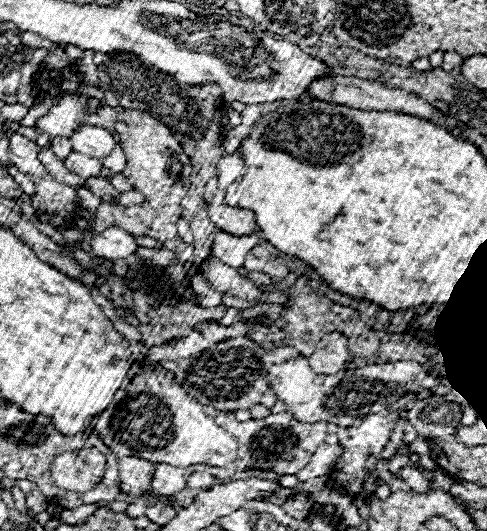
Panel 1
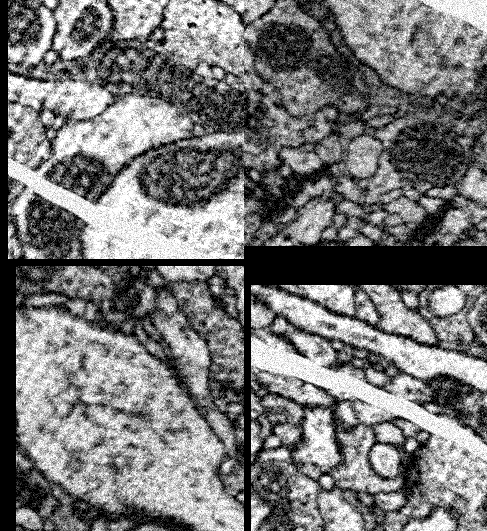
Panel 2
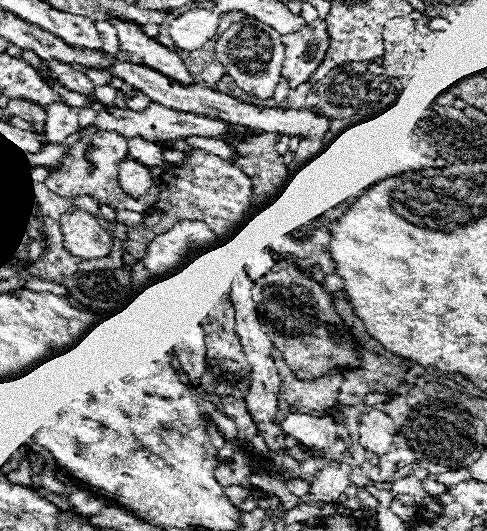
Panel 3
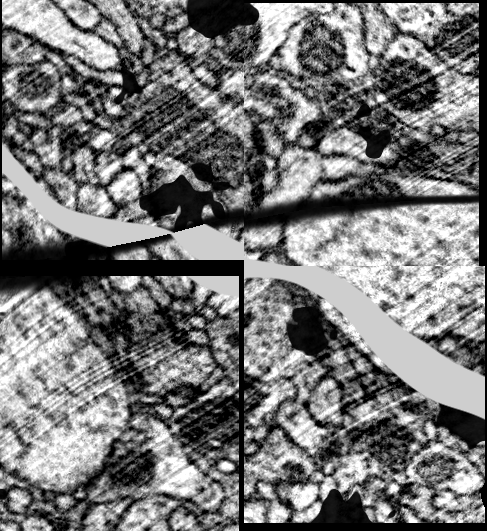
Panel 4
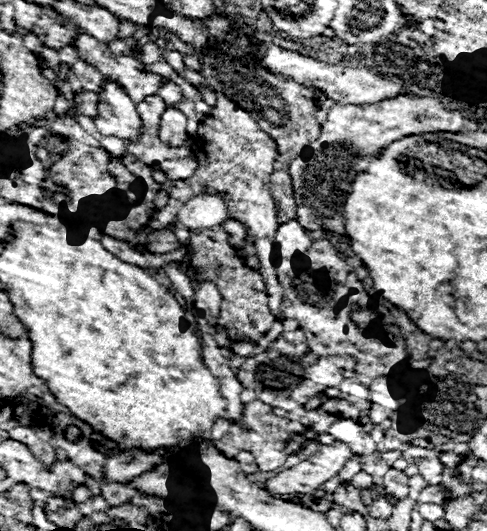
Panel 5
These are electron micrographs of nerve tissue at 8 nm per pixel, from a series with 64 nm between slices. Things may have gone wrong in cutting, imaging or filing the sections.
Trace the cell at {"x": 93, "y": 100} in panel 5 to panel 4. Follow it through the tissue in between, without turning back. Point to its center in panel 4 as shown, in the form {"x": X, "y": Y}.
{"x": 67, "y": 189}

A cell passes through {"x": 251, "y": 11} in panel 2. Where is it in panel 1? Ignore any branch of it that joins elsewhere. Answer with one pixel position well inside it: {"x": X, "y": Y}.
{"x": 232, "y": 249}

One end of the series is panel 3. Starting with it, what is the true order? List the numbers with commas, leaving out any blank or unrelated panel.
3, 2, 5, 4, 1

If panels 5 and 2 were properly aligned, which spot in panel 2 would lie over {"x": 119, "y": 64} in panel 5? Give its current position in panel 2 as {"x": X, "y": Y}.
{"x": 326, "y": 403}

